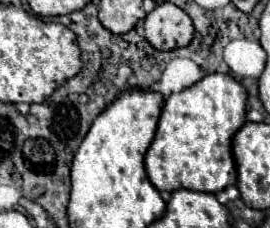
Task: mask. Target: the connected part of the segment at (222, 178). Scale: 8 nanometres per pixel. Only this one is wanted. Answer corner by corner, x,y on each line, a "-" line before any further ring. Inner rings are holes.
207,74
203,80
199,80
197,84
171,94
165,98
163,104
163,112
157,124
157,132
155,138
151,142
151,146
147,148
145,154
145,170
153,182
153,186
157,190
179,190
179,188
187,188
187,190
201,190
201,192
221,192
223,188
231,186
237,182
237,168
235,168
235,160
233,160
233,136
235,132
245,124
245,110
247,106
247,92
245,88
229,74

